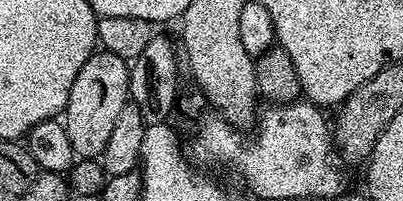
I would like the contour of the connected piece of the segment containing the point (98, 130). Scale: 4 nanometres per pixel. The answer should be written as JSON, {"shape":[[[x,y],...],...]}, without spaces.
{"shape":[[[104,49],[98,50],[85,62],[83,69],[79,69],[79,77],[75,77],[75,85],[71,85],[63,112],[67,137],[71,140],[71,149],[77,159],[97,159],[103,149],[107,149],[111,129],[123,105],[130,102],[129,69],[130,64],[126,60]]]}

